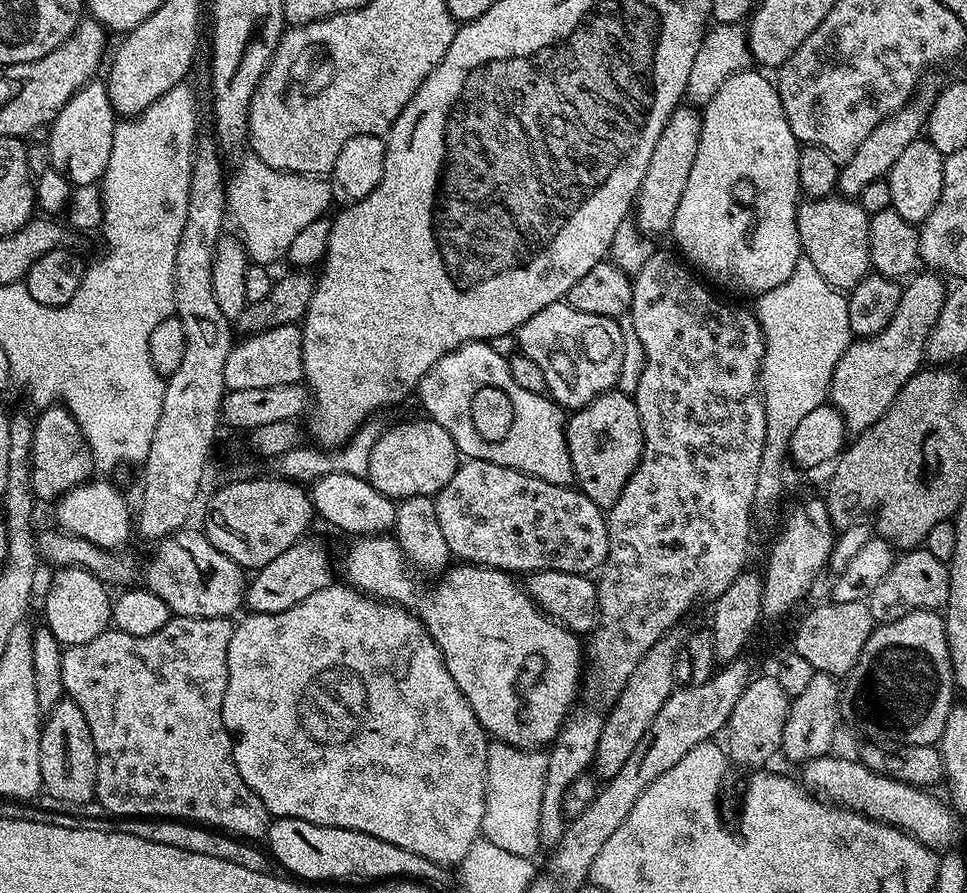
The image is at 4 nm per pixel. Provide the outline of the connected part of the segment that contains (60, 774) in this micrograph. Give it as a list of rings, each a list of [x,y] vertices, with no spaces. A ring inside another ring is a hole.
[[[67,698],[53,704],[40,730],[42,788],[64,804],[84,804],[96,795],[96,751],[82,710]]]

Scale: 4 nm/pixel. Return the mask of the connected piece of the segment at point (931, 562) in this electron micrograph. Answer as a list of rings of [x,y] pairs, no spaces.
[[[923,546],[905,551],[892,563],[890,574],[878,582],[874,594],[867,598],[866,603],[873,621],[876,624],[889,624],[914,610],[943,609],[950,594],[949,571],[949,565],[945,561],[934,558],[934,554],[927,552]]]

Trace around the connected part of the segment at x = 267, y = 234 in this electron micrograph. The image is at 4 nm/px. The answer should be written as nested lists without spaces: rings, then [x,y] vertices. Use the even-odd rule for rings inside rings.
[[[255,154],[248,155],[236,172],[228,180],[227,202],[231,219],[235,219],[241,232],[244,247],[247,250],[248,259],[253,264],[260,264],[264,267],[278,264],[294,242],[294,237],[308,226],[310,222],[323,217],[328,211],[327,208],[332,200],[333,185],[325,178],[316,174],[306,175],[299,172],[285,172],[283,169],[270,167]]]

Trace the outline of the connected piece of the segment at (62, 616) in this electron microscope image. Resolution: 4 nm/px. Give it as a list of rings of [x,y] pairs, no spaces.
[[[57,567],[53,572],[56,573],[53,574],[52,581],[48,584],[48,593],[44,596],[43,623],[52,631],[54,638],[58,638],[60,645],[90,644],[94,638],[98,638],[98,634],[109,631],[113,601],[113,597],[108,596],[109,585],[85,568]]]

